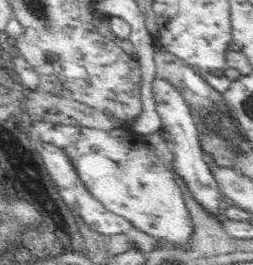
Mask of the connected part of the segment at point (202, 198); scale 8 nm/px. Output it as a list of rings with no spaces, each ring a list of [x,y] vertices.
[[[155,79],[152,82],[152,92],[154,93],[155,107],[157,113],[161,116],[165,132],[169,132],[173,138],[171,151],[173,152],[173,171],[182,176],[188,191],[193,194],[193,198],[201,204],[201,206],[217,219],[225,219],[222,215],[221,201],[222,192],[216,177],[209,169],[209,164],[205,158],[206,154],[201,149],[201,141],[199,140],[199,130],[193,121],[193,115],[188,103],[184,101],[182,94],[169,81]]]

